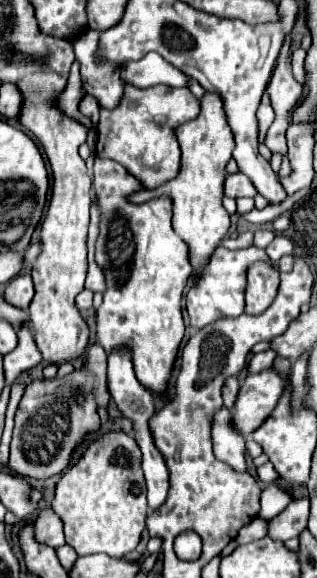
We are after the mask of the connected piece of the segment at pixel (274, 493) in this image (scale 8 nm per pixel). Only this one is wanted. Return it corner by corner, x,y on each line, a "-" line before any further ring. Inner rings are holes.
270,484
264,492
262,492
262,498
260,498
260,512
258,512
258,518
264,518
264,520
272,520
278,512
282,512
286,508
288,502
292,502
294,498
290,494
286,494
284,490
276,488
274,484

